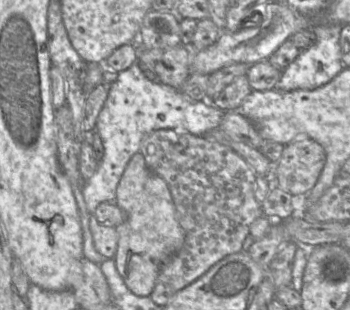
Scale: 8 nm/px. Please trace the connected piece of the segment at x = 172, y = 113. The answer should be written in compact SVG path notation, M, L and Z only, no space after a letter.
M138 62L128 69L118 72L117 79L110 84L108 96L97 117L96 128L104 147L102 160L98 163L94 175L82 181L82 195L88 212L93 215L97 206L102 202L114 202L116 190L121 176L131 157L139 152L141 141L149 133L159 129L173 129L180 133L189 133L196 136L204 136L212 129L218 128L226 111L213 106L213 101L193 100L182 94L179 90L163 85L159 81L151 81L143 73Z

